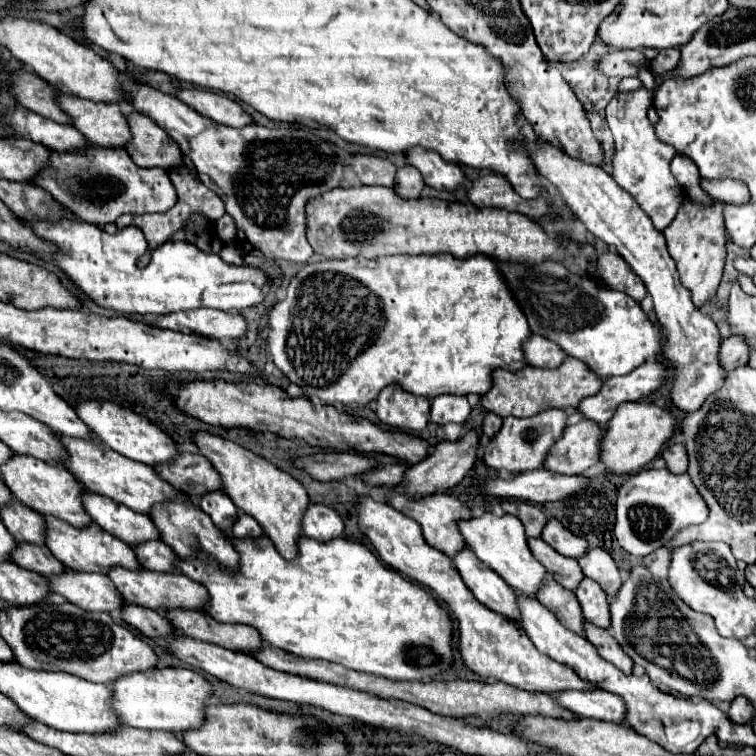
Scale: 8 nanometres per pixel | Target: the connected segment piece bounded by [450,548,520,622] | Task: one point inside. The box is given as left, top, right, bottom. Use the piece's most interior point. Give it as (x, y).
(489, 588)

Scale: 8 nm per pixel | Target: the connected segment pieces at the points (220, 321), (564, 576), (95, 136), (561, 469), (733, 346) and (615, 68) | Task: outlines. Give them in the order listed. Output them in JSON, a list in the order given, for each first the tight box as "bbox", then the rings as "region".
[{"bbox":[154,308,248,340],"region":[[[208,308],[166,314],[154,320],[154,326],[178,330],[184,334],[200,334],[216,340],[224,340],[224,338],[238,340],[248,330],[246,318],[240,312],[222,312],[222,310],[208,310]]]},{"bbox":[528,538,584,590],"region":[[[528,538],[528,546],[530,552],[534,554],[534,558],[546,568],[546,572],[564,588],[568,590],[576,590],[580,580],[584,578],[580,566],[576,560],[566,558],[562,554],[558,554],[554,548],[546,546],[546,542],[542,538]]]},{"bbox":[58,94,130,148],"region":[[[58,94],[58,102],[90,144],[124,148],[130,142],[130,126],[118,104],[98,104],[68,94]]]},{"bbox":[544,420,602,474],"region":[[[582,420],[574,426],[568,426],[564,436],[550,448],[544,466],[558,474],[582,474],[598,462],[598,438],[602,438],[602,426],[594,426],[594,422]]]},{"bbox":[720,334,750,370],"region":[[[732,334],[722,342],[720,348],[720,364],[724,370],[734,370],[742,364],[748,364],[748,356],[750,356],[750,346],[744,338]]]},{"bbox":[598,50,650,78],"region":[[[616,50],[602,56],[598,68],[606,76],[616,76],[616,78],[638,76],[642,68],[650,72],[650,60],[638,50]]]}]

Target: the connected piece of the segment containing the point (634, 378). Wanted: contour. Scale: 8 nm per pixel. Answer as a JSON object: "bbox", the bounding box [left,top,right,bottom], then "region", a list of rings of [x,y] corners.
{"bbox":[578,360,670,426],"region":[[[648,360],[646,364],[638,366],[638,370],[626,374],[626,376],[614,376],[614,378],[606,378],[602,382],[602,390],[594,396],[588,396],[580,402],[578,410],[606,426],[606,422],[610,422],[610,414],[614,414],[614,410],[628,400],[640,400],[652,392],[656,392],[668,378],[670,368],[658,360]]]}

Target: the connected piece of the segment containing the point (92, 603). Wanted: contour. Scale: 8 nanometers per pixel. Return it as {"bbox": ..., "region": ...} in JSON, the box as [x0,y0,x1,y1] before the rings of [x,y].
{"bbox":[50,570,126,612],"region":[[[66,570],[64,574],[50,578],[50,590],[90,612],[120,612],[126,606],[126,600],[118,594],[118,588],[106,574]]]}

